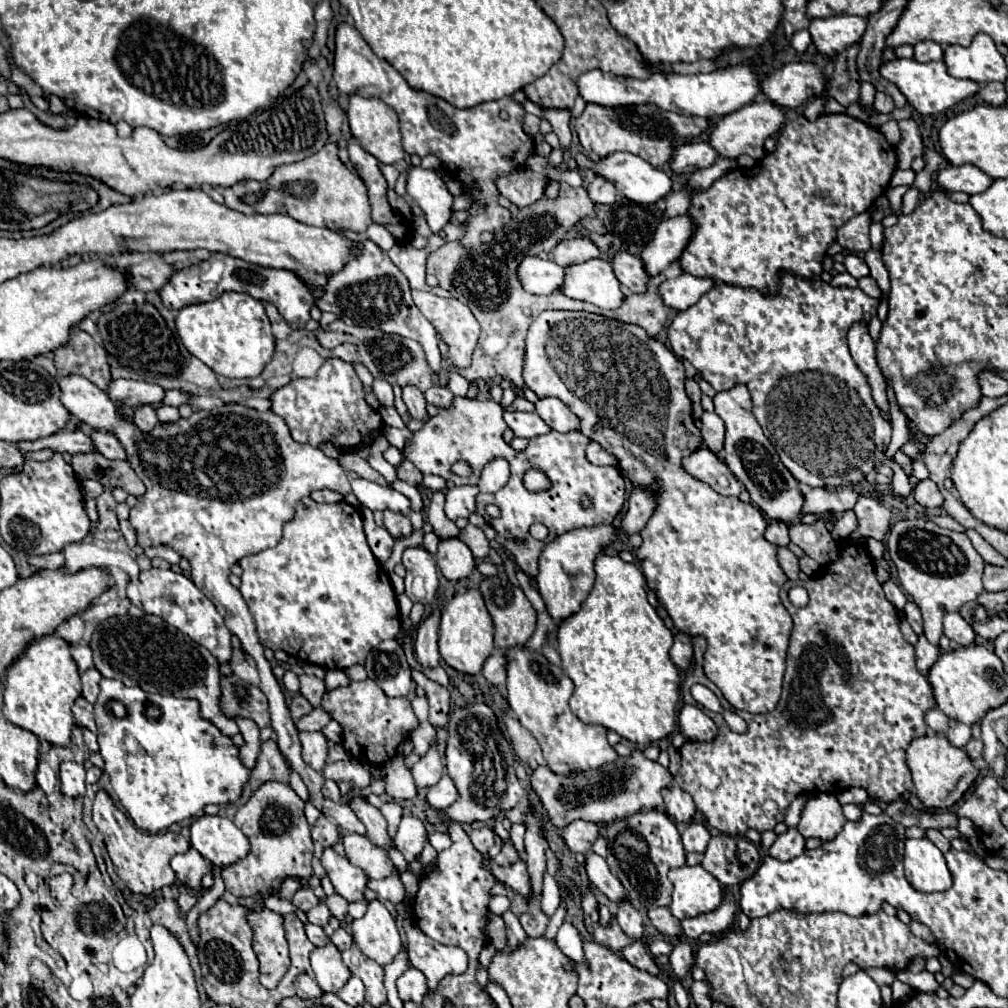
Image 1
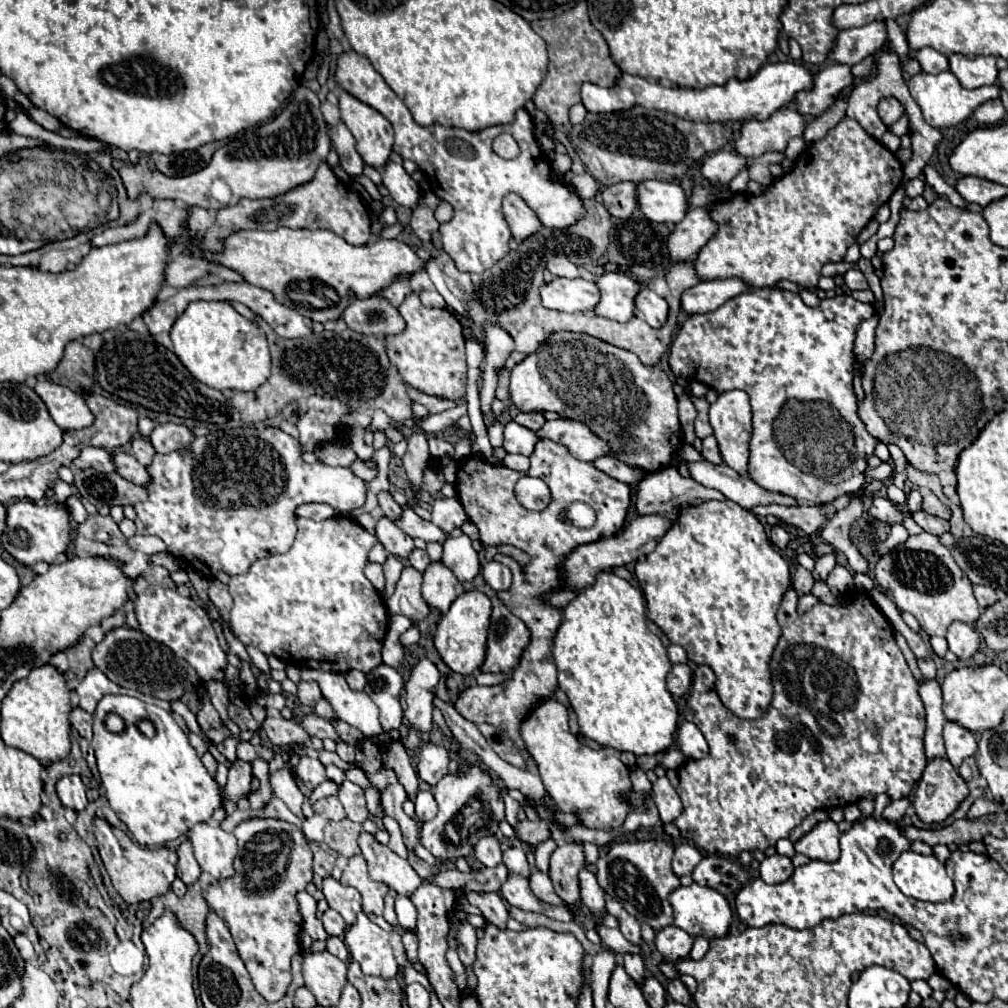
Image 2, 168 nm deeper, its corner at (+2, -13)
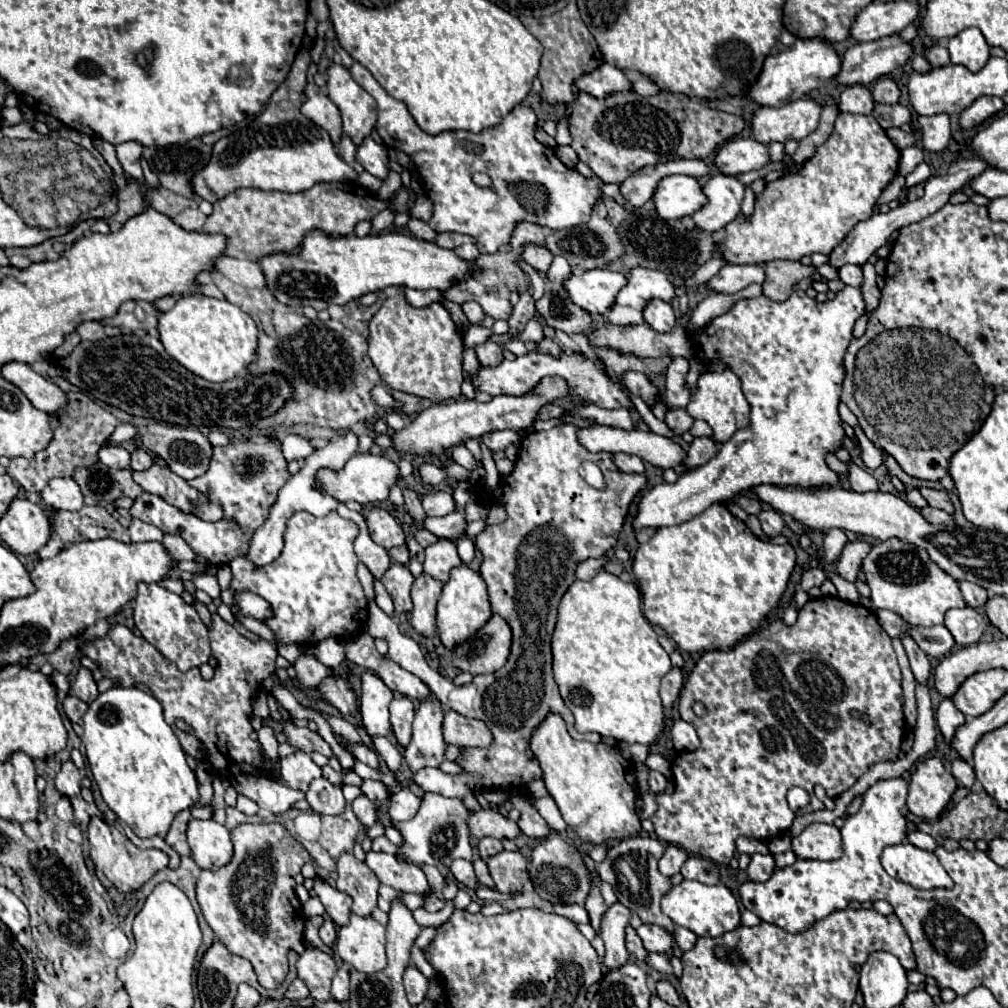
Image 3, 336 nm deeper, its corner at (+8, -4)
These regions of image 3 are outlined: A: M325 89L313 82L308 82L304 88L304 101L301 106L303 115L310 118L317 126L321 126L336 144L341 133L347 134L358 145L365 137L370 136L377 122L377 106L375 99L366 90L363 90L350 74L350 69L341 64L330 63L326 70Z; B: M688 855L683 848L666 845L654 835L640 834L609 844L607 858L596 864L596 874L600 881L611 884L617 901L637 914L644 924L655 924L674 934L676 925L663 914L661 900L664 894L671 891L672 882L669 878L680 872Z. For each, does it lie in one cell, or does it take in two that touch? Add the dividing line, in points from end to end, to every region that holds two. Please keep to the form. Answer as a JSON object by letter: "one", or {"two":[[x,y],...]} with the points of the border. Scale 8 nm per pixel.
{"A":{"two":[[325,89],[325,92],[335,104],[340,114],[342,132]]},"B":{"two":[[666,845],[658,859],[657,868],[668,878]]}}

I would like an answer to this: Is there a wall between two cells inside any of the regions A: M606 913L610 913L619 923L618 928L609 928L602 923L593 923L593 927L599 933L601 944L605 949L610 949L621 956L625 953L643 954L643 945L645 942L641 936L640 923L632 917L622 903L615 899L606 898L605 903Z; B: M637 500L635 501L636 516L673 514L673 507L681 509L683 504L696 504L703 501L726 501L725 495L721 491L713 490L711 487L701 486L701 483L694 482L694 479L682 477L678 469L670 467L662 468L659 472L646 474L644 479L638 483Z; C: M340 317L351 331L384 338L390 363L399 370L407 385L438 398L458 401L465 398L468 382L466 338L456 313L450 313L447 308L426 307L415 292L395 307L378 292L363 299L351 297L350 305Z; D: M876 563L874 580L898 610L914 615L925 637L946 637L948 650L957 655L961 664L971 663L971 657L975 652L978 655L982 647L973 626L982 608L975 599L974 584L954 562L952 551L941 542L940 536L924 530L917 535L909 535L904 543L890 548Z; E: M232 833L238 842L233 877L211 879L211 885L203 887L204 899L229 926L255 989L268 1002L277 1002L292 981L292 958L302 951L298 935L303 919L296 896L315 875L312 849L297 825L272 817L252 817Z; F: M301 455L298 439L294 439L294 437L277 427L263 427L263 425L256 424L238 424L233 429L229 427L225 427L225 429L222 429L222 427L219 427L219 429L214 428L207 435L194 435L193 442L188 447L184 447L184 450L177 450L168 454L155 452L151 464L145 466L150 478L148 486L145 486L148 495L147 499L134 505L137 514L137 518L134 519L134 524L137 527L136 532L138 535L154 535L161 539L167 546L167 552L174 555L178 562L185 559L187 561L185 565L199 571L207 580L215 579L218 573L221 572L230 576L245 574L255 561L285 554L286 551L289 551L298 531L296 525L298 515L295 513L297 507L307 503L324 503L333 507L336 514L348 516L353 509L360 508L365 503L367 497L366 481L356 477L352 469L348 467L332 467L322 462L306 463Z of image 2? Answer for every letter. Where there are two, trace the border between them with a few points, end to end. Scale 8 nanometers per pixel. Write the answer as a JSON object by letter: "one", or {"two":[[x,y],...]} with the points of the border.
{"A":{"two":[[618,927],[620,932],[629,941],[642,947]]},"B":"one","C":{"two":[[398,307],[398,312],[405,322],[405,327],[398,334],[388,334],[384,338]]},"D":{"two":[[972,625],[961,620],[955,620],[946,629],[946,636]]},"E":"one","F":"one"}

